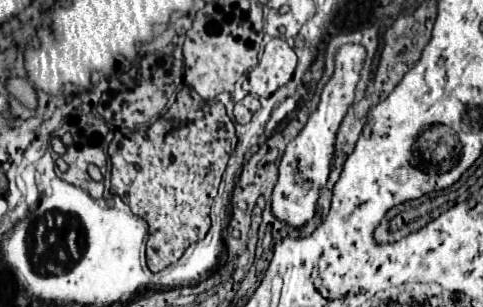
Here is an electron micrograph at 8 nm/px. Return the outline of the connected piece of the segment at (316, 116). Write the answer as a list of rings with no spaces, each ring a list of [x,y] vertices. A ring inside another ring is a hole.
[[[343,44],[335,52],[335,70],[329,82],[321,92],[321,102],[317,110],[309,116],[303,130],[287,144],[287,150],[279,162],[279,180],[275,184],[271,196],[273,214],[295,228],[301,228],[315,214],[315,204],[319,200],[319,192],[329,178],[329,164],[335,152],[335,138],[341,120],[345,118],[349,106],[355,102],[355,88],[361,78],[361,68],[365,62],[365,46],[363,44]]]

